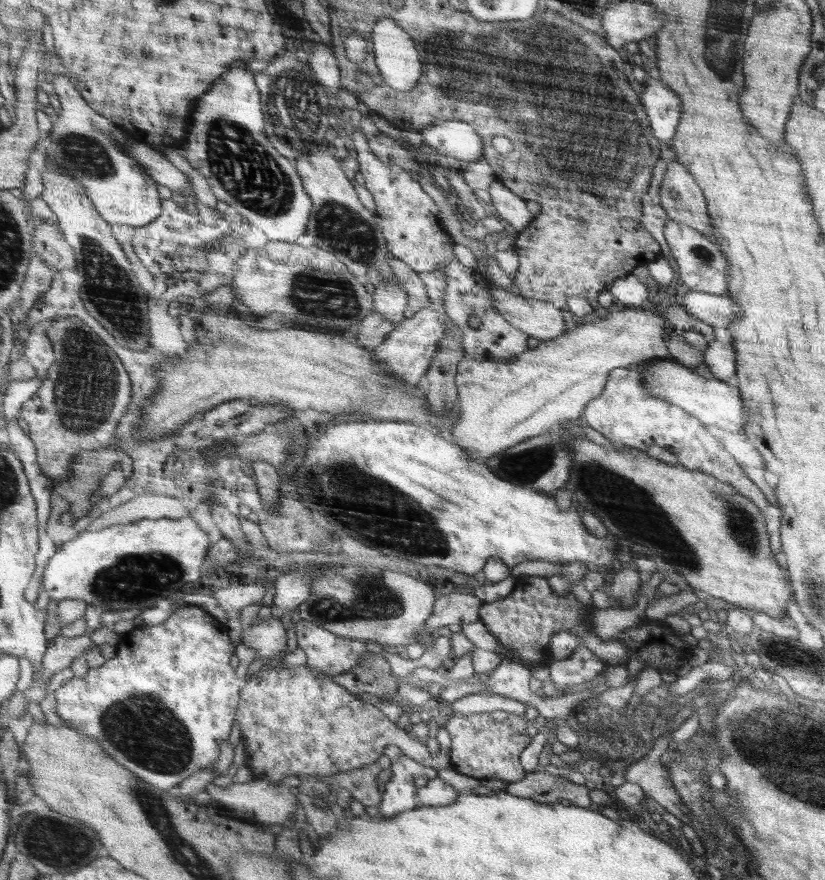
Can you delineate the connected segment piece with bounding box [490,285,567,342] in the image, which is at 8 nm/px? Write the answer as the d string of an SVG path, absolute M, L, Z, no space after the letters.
M490 286L492 303L510 325L542 342L562 336L566 330L560 307L550 301L522 297Z

